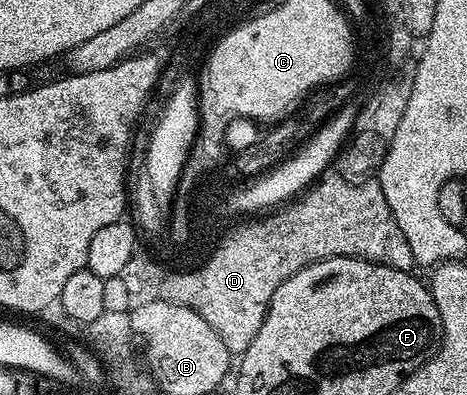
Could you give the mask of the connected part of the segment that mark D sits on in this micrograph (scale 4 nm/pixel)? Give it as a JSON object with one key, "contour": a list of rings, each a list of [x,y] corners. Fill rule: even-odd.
{"contour":[[[324,173],[295,201],[263,217],[254,218],[251,227],[240,227],[220,248],[219,255],[212,259],[212,324],[208,329],[222,337],[222,345],[226,345],[228,352],[242,353],[250,341],[254,341],[258,329],[262,329],[262,321],[278,285],[320,259],[350,257],[364,259],[367,263],[381,263],[399,271],[413,270],[412,250],[410,245],[406,245],[406,237],[402,237],[398,221],[394,221],[394,213],[390,211],[376,211],[376,227],[322,227],[322,221],[338,221],[338,205],[354,205],[356,189],[370,189],[370,179],[365,183],[350,185],[350,181],[342,181],[340,175]]]}

